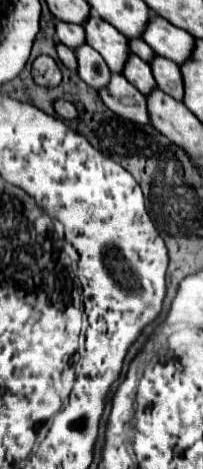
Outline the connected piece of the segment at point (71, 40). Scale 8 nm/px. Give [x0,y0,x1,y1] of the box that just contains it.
[56,21,86,49]

